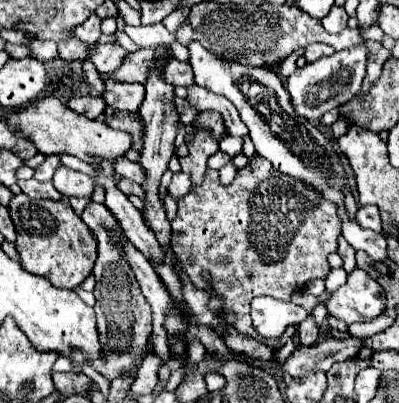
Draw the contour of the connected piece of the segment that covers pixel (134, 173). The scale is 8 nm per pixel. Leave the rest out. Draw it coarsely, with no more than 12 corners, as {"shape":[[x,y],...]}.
{"shape":[[116,159],[114,171],[142,183],[142,167],[128,159]]}

